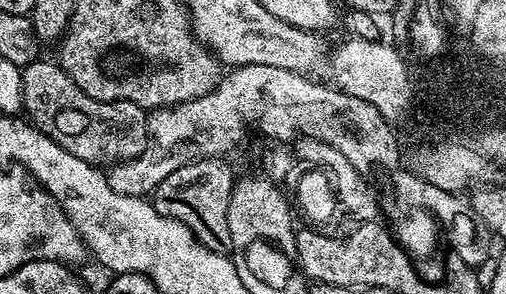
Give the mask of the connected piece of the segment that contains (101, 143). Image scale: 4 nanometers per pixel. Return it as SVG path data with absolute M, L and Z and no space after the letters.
M39 59L31 65L21 66L22 71L22 103L29 120L37 125L41 133L47 133L55 143L64 147L76 159L84 159L91 163L117 163L130 161L133 157L139 157L152 140L152 125L146 122L147 110L140 108L131 101L101 101L92 99L92 95L84 95L76 83L62 70L62 66L53 60Z

